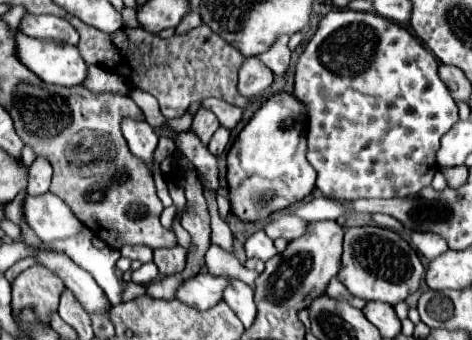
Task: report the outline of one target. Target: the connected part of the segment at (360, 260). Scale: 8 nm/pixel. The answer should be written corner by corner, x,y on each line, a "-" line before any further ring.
377,225
351,227
345,231
341,271
337,277
353,295
365,301
383,301
397,305
419,289
423,275
425,267
421,265
417,251
395,231

